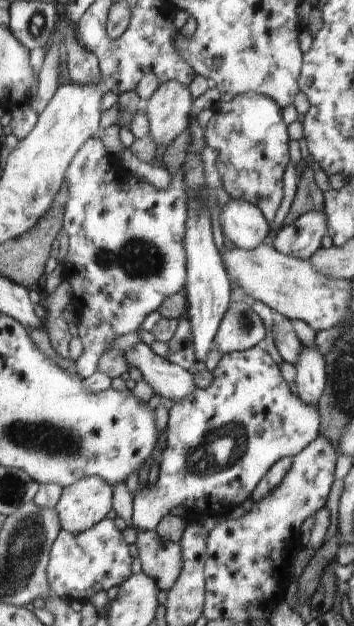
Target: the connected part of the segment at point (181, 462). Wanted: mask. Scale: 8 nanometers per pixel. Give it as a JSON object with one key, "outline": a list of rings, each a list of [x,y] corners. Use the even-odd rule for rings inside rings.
{"outline":[[[262,345],[223,355],[212,374],[214,378],[207,389],[196,389],[188,398],[175,401],[169,410],[165,430],[168,448],[163,449],[157,486],[153,488],[147,484],[133,498],[131,516],[137,530],[157,530],[162,519],[176,506],[195,508],[195,513],[215,512],[215,516],[221,512],[221,498],[225,508],[239,507],[275,462],[284,457],[295,457],[319,437],[321,416],[317,408],[308,406],[287,390],[282,370]]]}

